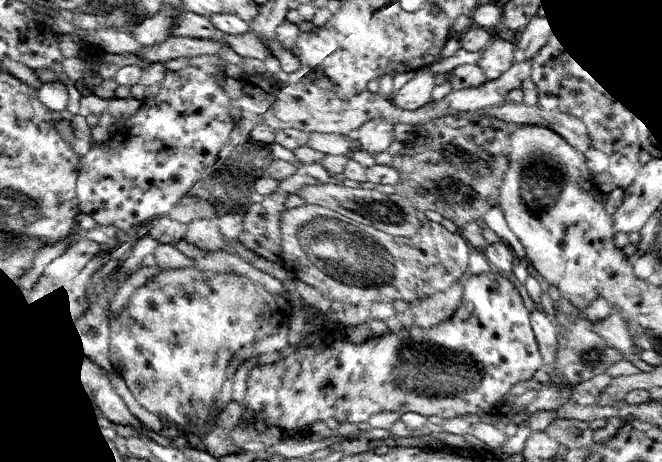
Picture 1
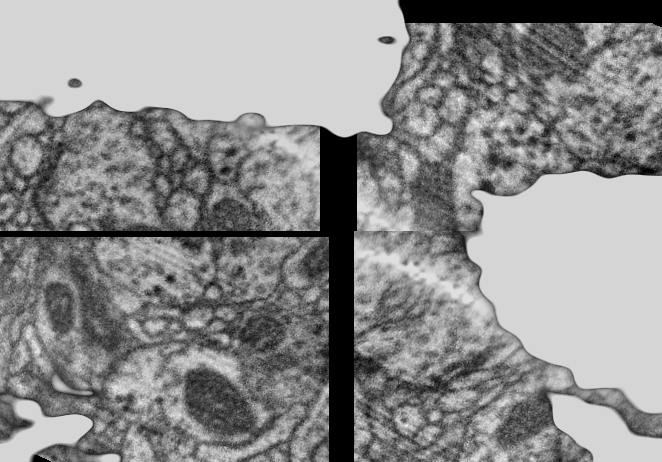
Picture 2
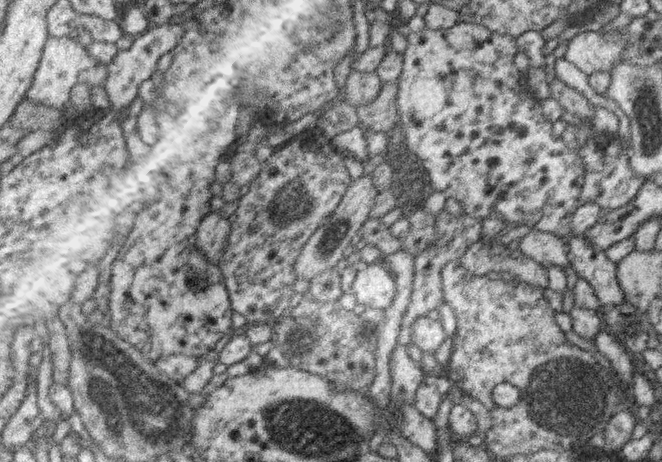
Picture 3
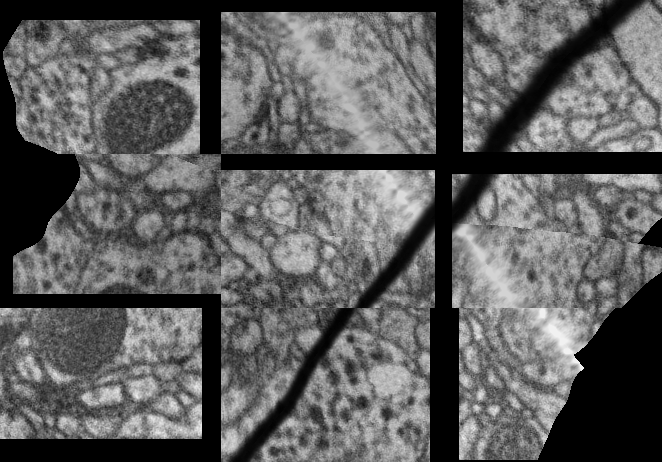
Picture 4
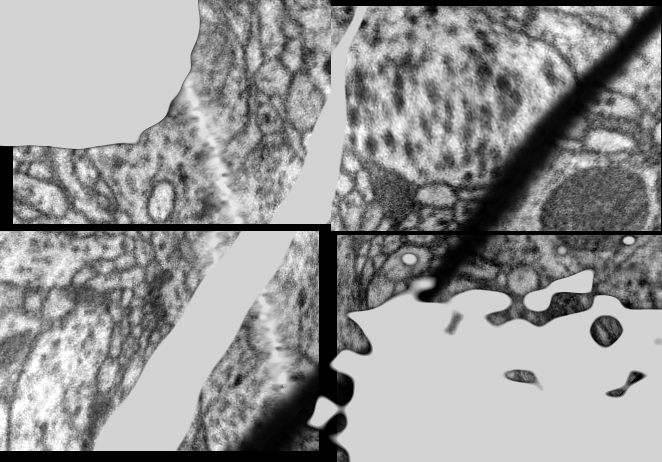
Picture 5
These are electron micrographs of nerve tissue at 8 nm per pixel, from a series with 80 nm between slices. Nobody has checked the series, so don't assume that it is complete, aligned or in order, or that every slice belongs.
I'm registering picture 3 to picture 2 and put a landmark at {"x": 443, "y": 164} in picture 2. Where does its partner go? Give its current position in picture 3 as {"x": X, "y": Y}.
{"x": 398, "y": 117}

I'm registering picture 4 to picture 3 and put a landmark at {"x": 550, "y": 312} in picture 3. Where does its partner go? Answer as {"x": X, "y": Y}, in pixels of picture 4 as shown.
{"x": 159, "y": 358}

